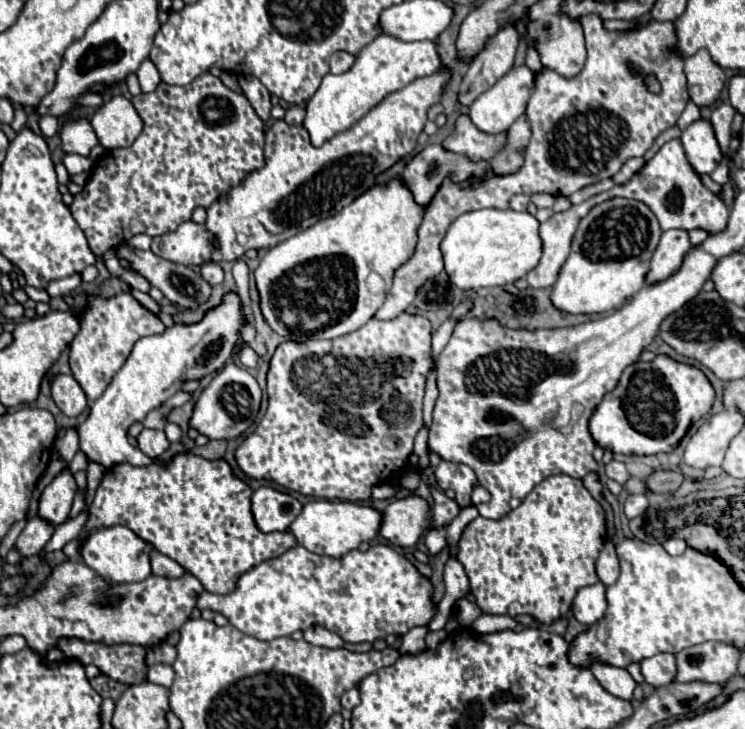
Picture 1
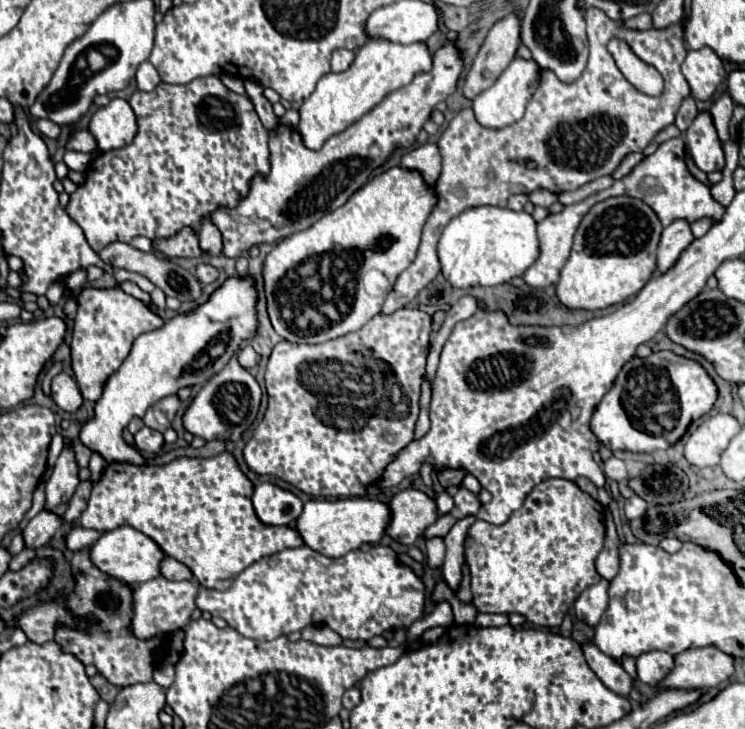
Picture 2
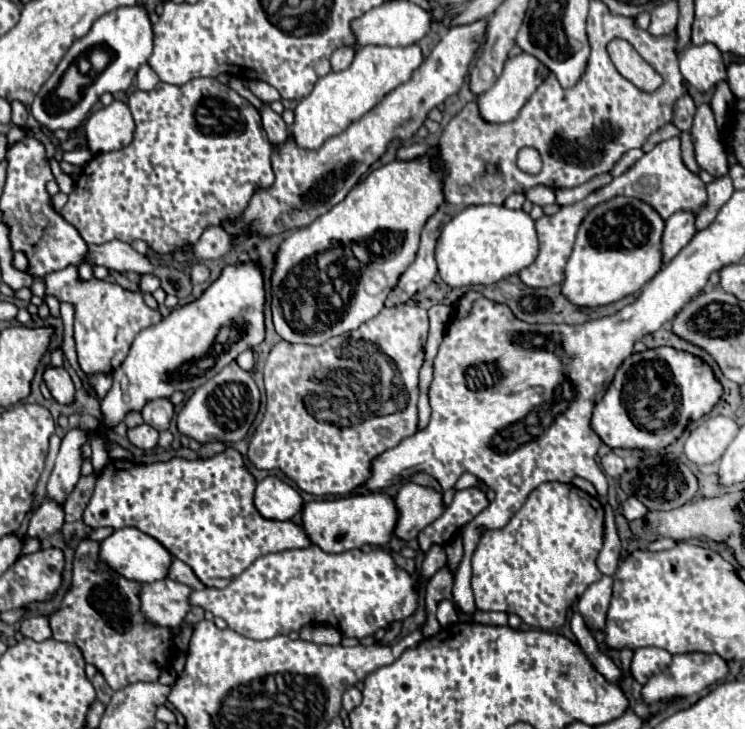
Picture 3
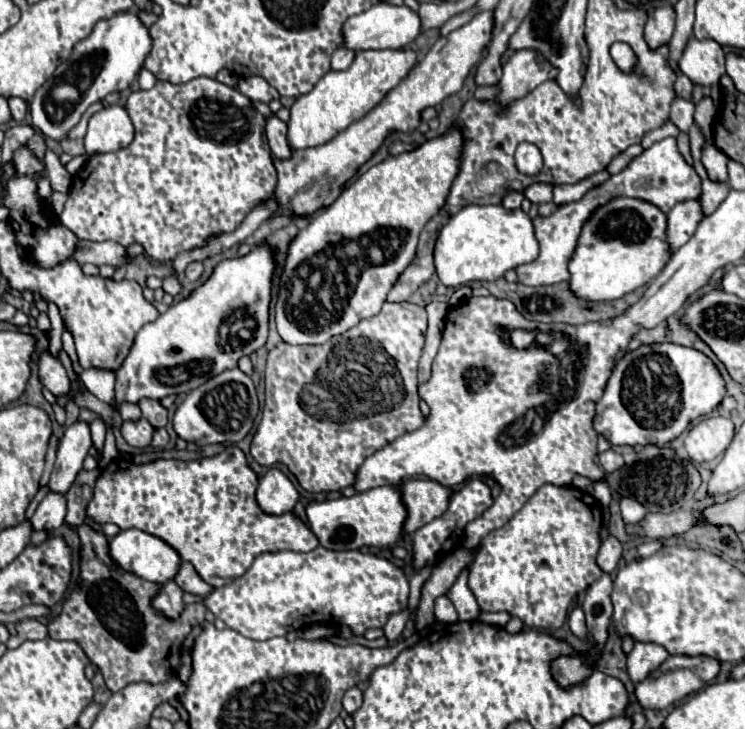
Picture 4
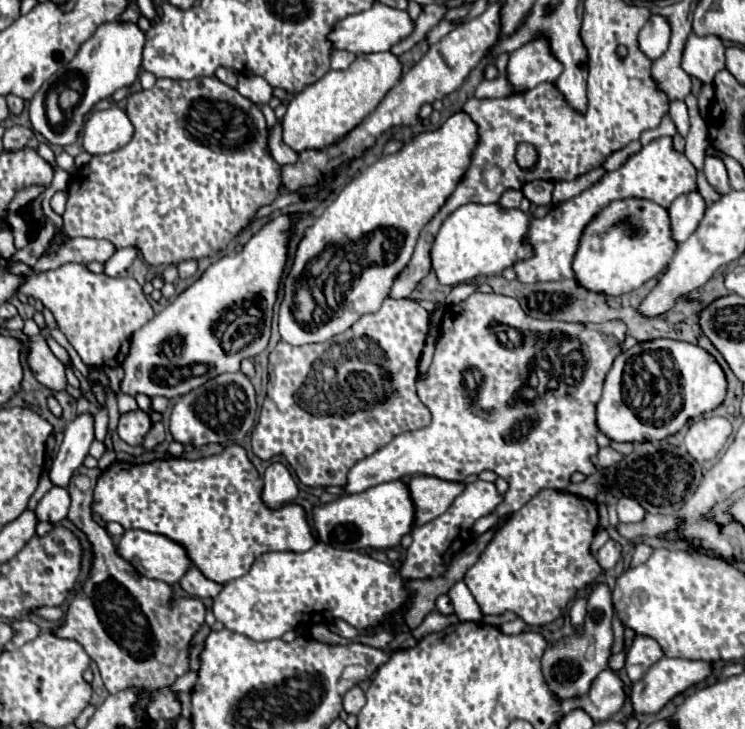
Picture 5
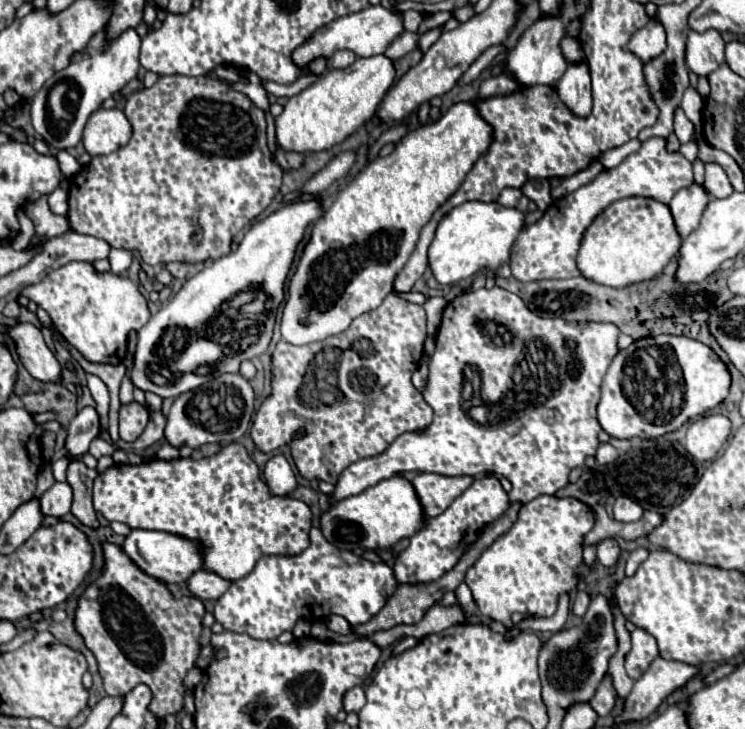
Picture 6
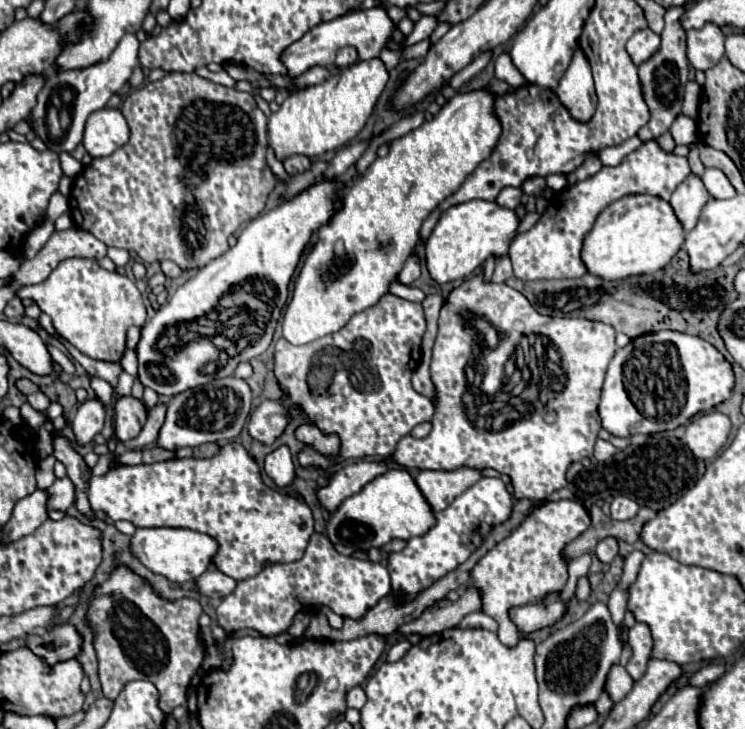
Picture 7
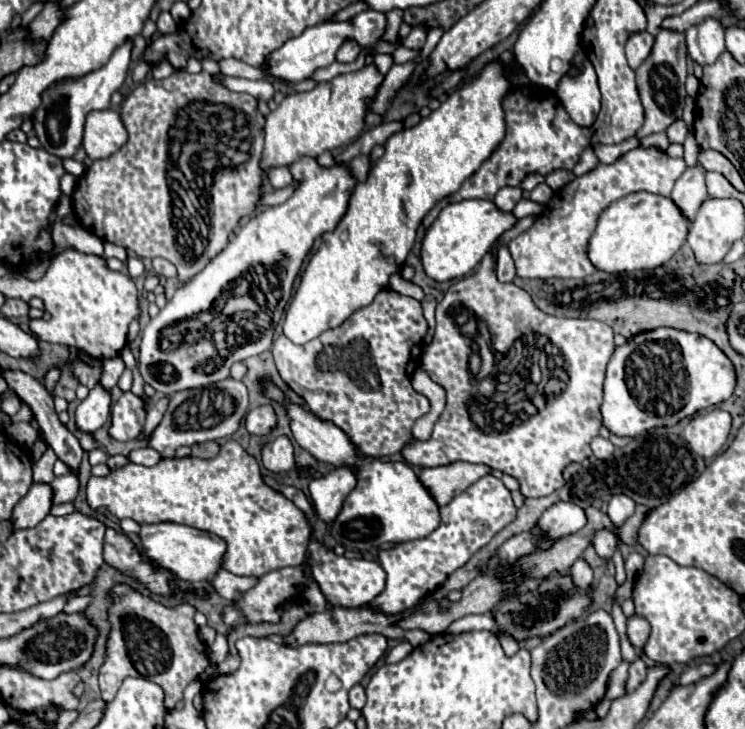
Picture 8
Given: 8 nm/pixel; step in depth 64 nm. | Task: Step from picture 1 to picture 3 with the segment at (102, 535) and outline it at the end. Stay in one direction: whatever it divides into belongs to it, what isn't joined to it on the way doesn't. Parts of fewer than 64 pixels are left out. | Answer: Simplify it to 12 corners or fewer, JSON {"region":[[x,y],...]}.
{"region":[[138,528],[102,540],[100,558],[142,584],[164,580],[174,556]]}

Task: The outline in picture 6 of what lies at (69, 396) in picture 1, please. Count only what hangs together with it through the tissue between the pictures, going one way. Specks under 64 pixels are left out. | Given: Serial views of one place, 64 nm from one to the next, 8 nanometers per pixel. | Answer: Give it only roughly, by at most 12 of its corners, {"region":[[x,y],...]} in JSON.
{"region":[[32,324],[6,334],[24,368],[42,382],[60,380],[60,364]]}

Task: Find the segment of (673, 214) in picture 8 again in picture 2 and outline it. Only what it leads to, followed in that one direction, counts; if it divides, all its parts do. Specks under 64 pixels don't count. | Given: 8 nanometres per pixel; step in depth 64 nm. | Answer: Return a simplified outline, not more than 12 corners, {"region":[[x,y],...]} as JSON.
{"region":[[638,198],[592,206],[556,284],[602,310],[656,272],[662,224]]}

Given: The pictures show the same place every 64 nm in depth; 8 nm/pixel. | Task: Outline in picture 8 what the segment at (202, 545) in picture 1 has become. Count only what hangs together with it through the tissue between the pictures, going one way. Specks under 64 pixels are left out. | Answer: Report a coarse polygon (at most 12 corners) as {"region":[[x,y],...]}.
{"region":[[234,440],[128,462],[94,510],[224,538],[238,576],[300,566],[304,512]]}

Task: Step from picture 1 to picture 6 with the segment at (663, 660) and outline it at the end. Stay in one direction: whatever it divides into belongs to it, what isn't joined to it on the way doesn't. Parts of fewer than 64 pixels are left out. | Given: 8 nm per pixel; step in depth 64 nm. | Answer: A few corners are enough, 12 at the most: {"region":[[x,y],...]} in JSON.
{"region":[[636,628],[626,672],[640,678],[658,656],[656,640]]}

